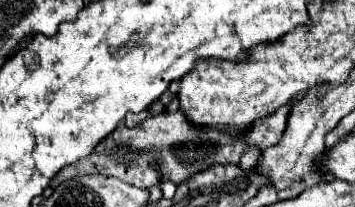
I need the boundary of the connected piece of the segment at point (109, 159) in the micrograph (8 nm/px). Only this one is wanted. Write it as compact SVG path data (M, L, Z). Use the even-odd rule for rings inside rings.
M284 106L284 110L276 110L272 118L264 118L264 122L256 122L244 138L234 140L228 138L228 134L220 134L218 130L200 130L192 126L184 114L178 110L174 114L158 114L154 118L146 118L136 128L118 126L96 150L84 158L84 162L76 162L76 166L68 166L66 172L70 176L82 176L82 174L96 174L96 170L104 176L116 176L126 184L132 184L136 188L150 188L160 182L160 176L168 176L174 184L186 182L192 174L198 174L200 170L206 170L214 164L230 164L240 162L240 154L244 152L244 146L258 146L260 150L266 150L274 146L284 128L288 118L290 106Z

